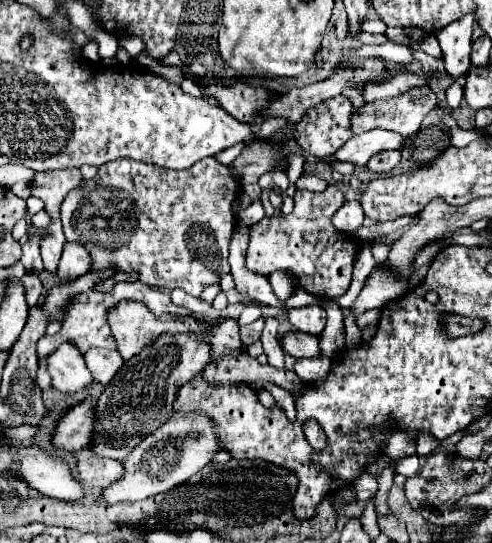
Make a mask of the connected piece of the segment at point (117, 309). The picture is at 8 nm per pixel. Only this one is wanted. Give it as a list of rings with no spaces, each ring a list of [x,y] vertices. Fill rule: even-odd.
[[[119,302],[119,306],[113,306],[107,312],[107,322],[109,322],[113,338],[117,342],[117,350],[125,360],[135,356],[145,344],[153,342],[159,334],[179,334],[179,332],[191,332],[191,330],[197,332],[197,330],[205,330],[205,326],[207,326],[205,322],[197,322],[193,316],[163,316],[163,318],[157,318],[141,302]]]

